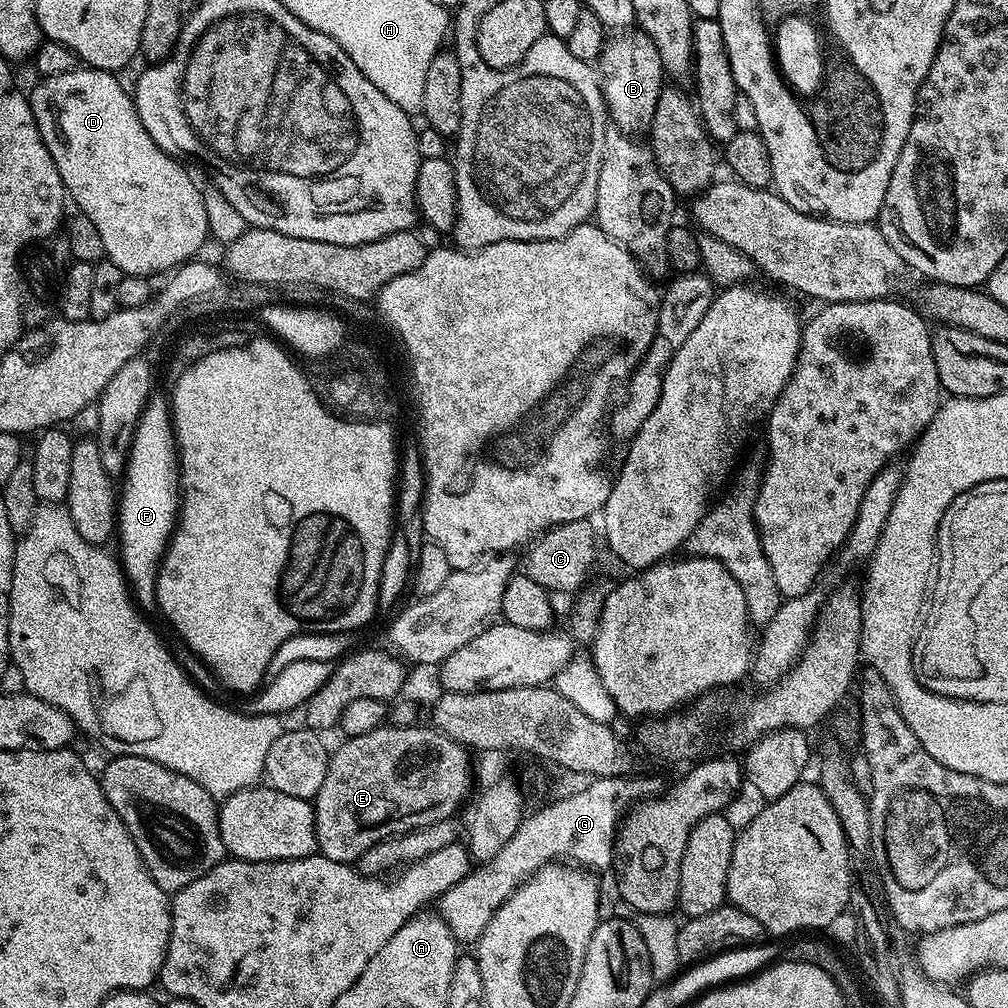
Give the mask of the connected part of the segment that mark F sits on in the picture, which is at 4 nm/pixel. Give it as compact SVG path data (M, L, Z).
M159 394L149 399L134 434L132 453L118 500L118 540L125 577L135 603L145 613L156 612L156 575L178 520L178 445L170 404Z

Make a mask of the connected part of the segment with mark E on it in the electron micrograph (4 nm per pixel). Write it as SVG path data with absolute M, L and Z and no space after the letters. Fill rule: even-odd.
M381 726L370 734L347 737L343 741L345 744L329 755L326 778L314 801L319 855L334 862L352 864L378 842L389 840L391 836L400 836L414 828L425 828L434 822L452 820L455 812L461 811L460 803L469 799L468 791L472 788L469 749L446 738L431 726L420 727Z

